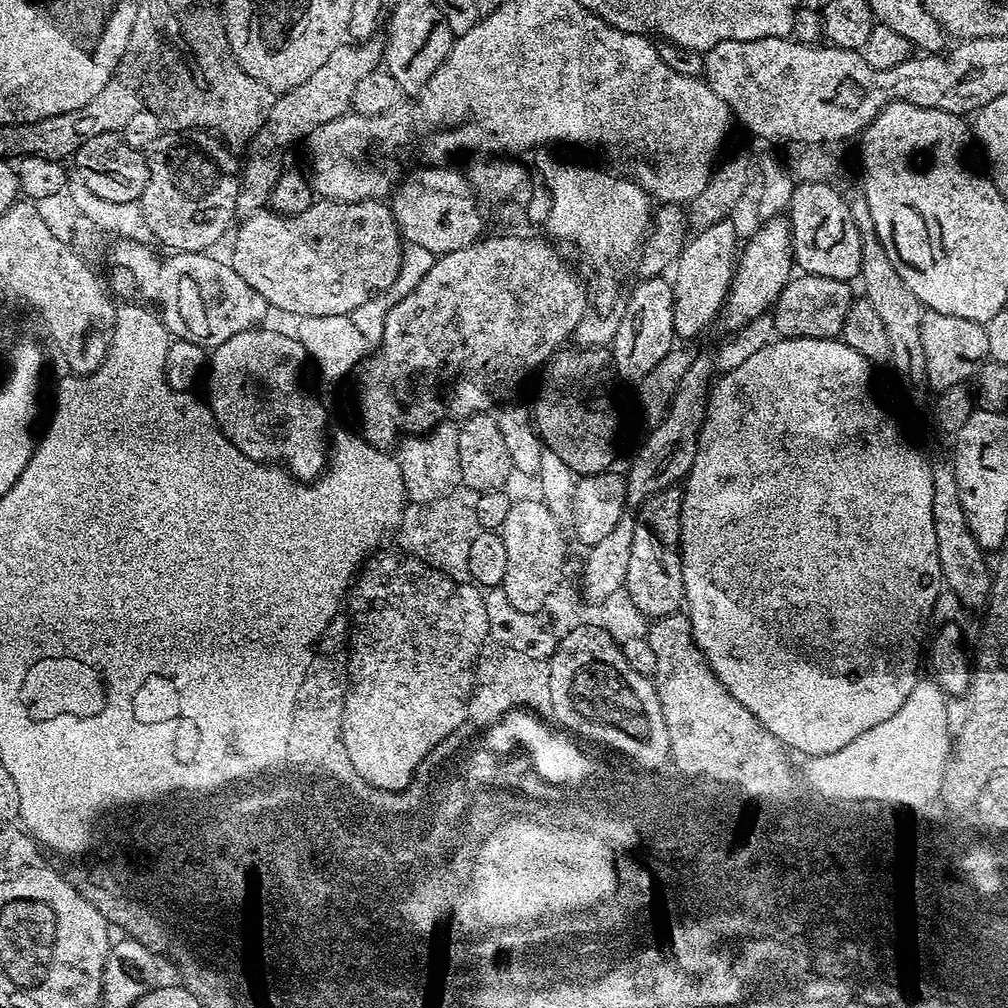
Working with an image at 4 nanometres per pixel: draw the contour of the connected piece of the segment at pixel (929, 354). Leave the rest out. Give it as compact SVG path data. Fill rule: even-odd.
M929 311L923 317L921 322L921 344L926 356L928 388L936 392L945 392L950 386L971 381L980 365L989 359L984 325L978 322L970 322L966 318L954 318L950 314L938 314L937 312Z

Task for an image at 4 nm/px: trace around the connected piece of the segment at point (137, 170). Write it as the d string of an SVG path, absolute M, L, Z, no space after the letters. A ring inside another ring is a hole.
M111 128L108 132L98 134L98 138L90 138L90 142L78 146L78 150L66 157L66 164L73 168L76 179L84 182L99 198L118 203L135 201L142 194L146 182L141 149L130 146L126 134L119 128Z

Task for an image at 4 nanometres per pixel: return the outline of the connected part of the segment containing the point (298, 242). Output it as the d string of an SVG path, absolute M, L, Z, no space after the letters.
M325 193L321 194L317 200L305 208L295 210L282 209L271 198L258 198L240 219L233 221L232 227L228 230L226 245L228 244L228 256L226 263L232 269L233 274L250 290L258 294L260 300L264 301L269 309L281 308L284 312L300 312L296 314L307 314L309 312L342 312L351 309L360 296L366 295L372 289L379 287L381 283L388 280L392 273L393 264L396 261L396 251L398 249L398 236L393 231L391 218L384 209L383 203L372 194L343 194Z

